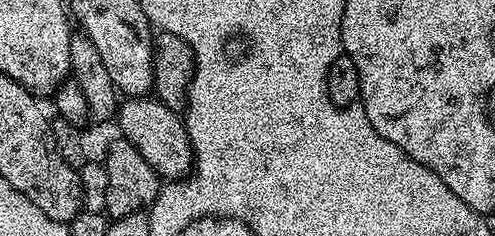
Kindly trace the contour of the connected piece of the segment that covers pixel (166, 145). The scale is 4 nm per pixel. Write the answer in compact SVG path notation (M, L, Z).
M129 97L118 106L115 116L115 123L121 126L120 138L127 140L139 153L143 153L143 161L151 165L151 169L157 171L162 180L172 181L184 179L193 170L193 146L189 140L189 134L185 128L185 120L178 112L167 109L161 100L156 97Z

